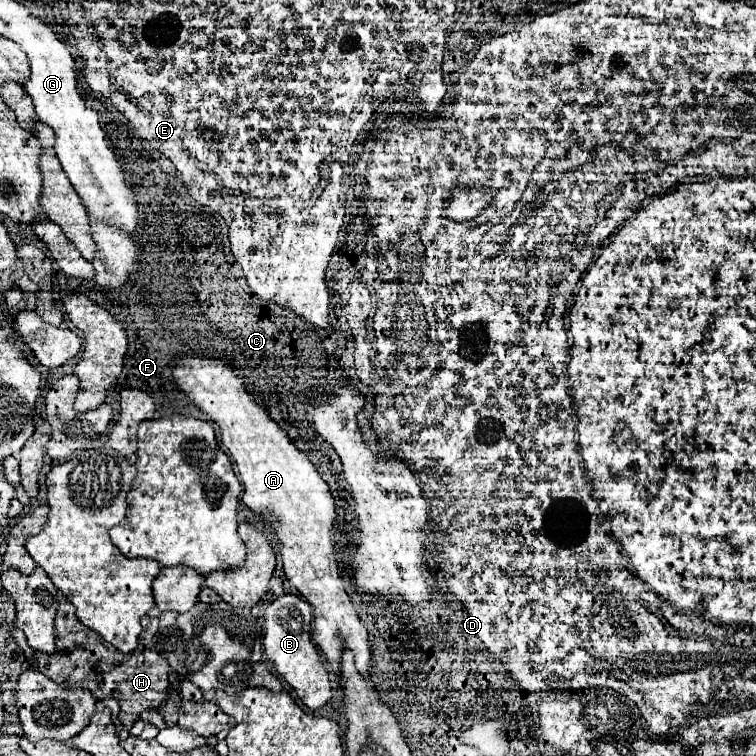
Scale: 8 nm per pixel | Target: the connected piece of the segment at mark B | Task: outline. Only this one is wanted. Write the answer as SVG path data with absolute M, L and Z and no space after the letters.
M280 595L266 607L266 635L264 635L264 653L274 663L276 673L280 673L302 699L302 703L316 711L324 707L332 695L328 673L322 665L320 653L312 641L312 609L298 595Z

